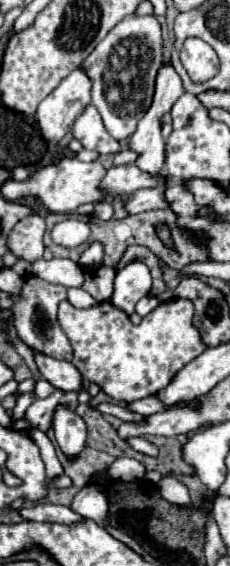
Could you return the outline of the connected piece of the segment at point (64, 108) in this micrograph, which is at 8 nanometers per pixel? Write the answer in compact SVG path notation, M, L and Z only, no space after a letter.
M79 66L37 108L37 122L47 140L59 142L91 104L91 78Z

